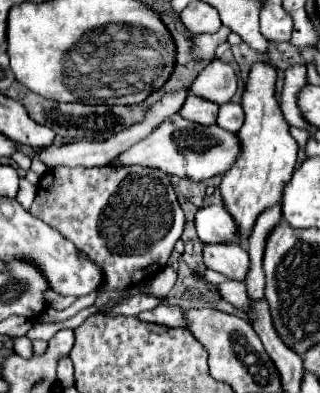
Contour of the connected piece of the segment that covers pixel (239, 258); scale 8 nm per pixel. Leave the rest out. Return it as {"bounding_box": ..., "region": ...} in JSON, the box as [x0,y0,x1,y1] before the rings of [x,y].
{"bounding_box":[203,244,249,280],"region":[[[205,244],[203,262],[209,270],[221,272],[231,280],[245,280],[249,270],[249,254],[237,244]]]}

